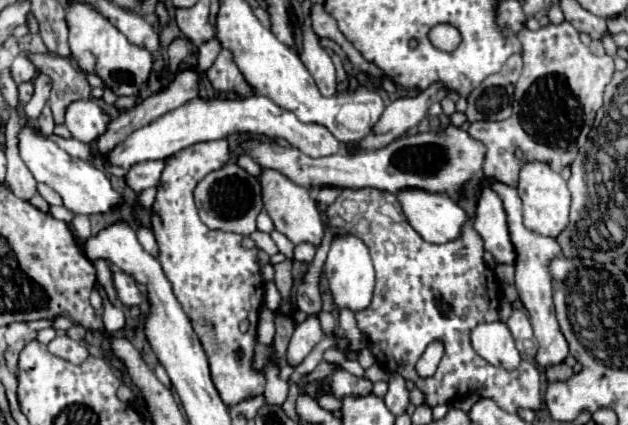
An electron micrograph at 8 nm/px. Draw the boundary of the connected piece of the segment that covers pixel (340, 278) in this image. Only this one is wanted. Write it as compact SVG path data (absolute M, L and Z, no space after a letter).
M334 236L328 258L326 258L324 274L328 278L334 304L340 310L348 308L352 312L360 312L360 310L366 310L370 306L376 278L374 278L374 266L372 266L368 248L360 238L356 238L356 236Z

